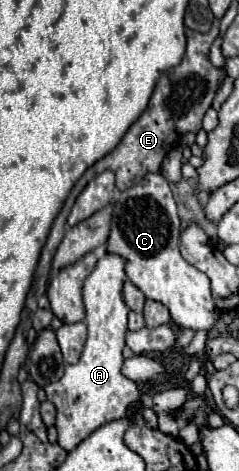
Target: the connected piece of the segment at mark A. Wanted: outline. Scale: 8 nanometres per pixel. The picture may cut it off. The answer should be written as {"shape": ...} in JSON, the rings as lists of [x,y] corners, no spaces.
{"shape":[[[105,254],[97,262],[95,270],[87,276],[85,286],[83,286],[83,304],[85,304],[85,312],[87,312],[85,324],[89,328],[89,336],[87,336],[83,354],[81,354],[81,358],[79,358],[77,364],[65,366],[65,374],[63,374],[61,380],[51,382],[49,386],[45,386],[47,398],[57,408],[57,422],[55,422],[55,426],[57,426],[57,432],[59,432],[59,446],[65,448],[67,452],[71,452],[79,442],[83,442],[99,426],[103,426],[107,422],[113,422],[113,420],[125,418],[127,410],[141,402],[139,386],[135,382],[127,380],[121,374],[121,366],[123,366],[123,354],[121,354],[121,350],[125,348],[127,314],[129,314],[129,308],[127,308],[127,304],[123,302],[123,296],[121,296],[121,288],[123,288],[123,282],[125,282],[123,268],[125,268],[125,262],[123,262],[121,256],[117,256],[117,254]]]}

